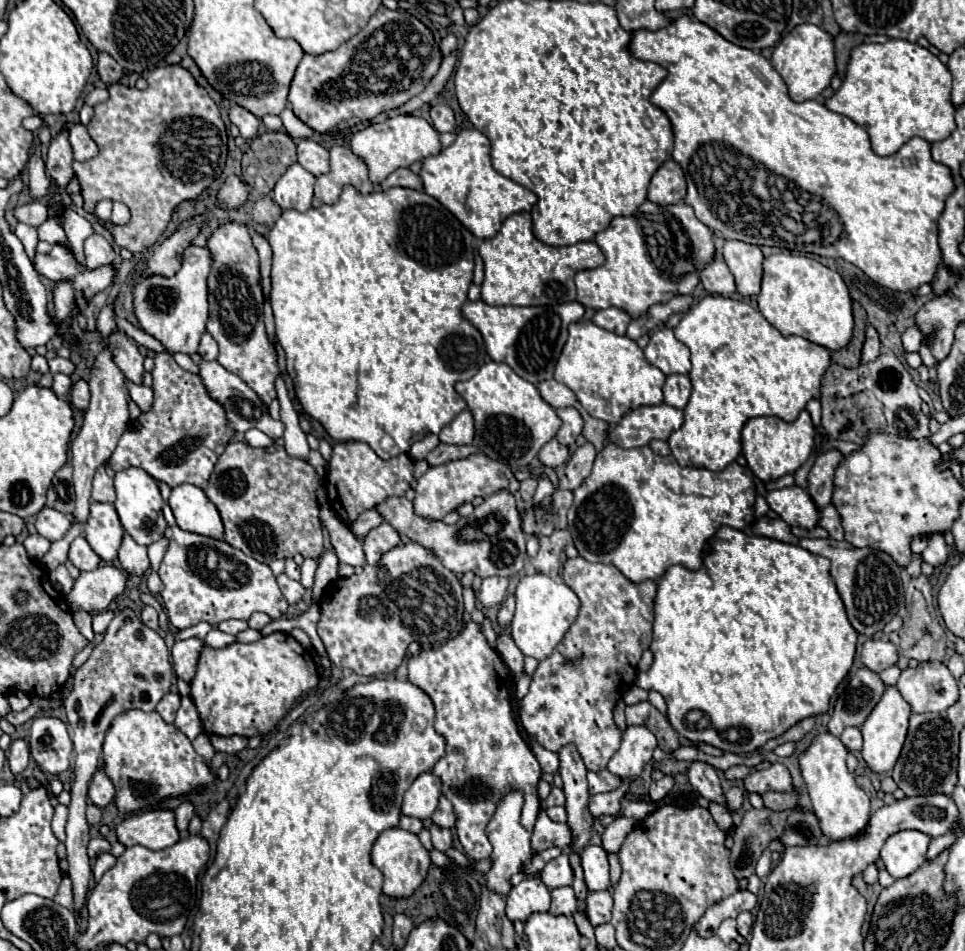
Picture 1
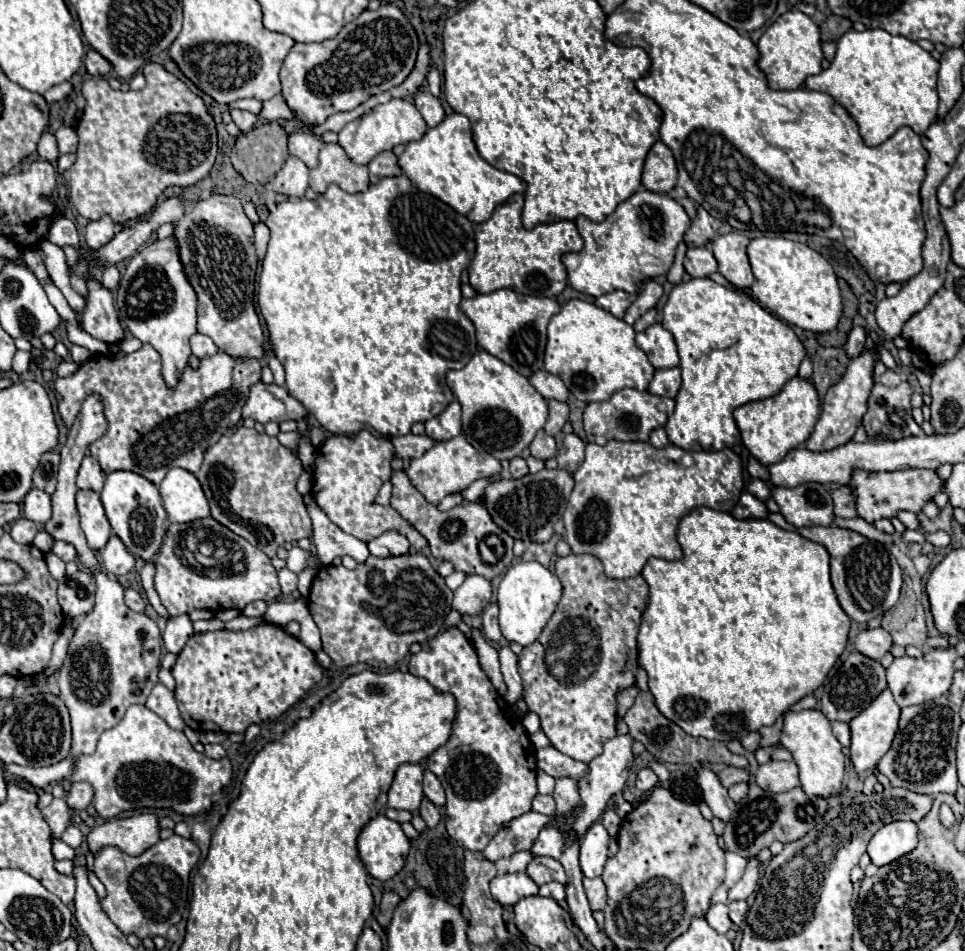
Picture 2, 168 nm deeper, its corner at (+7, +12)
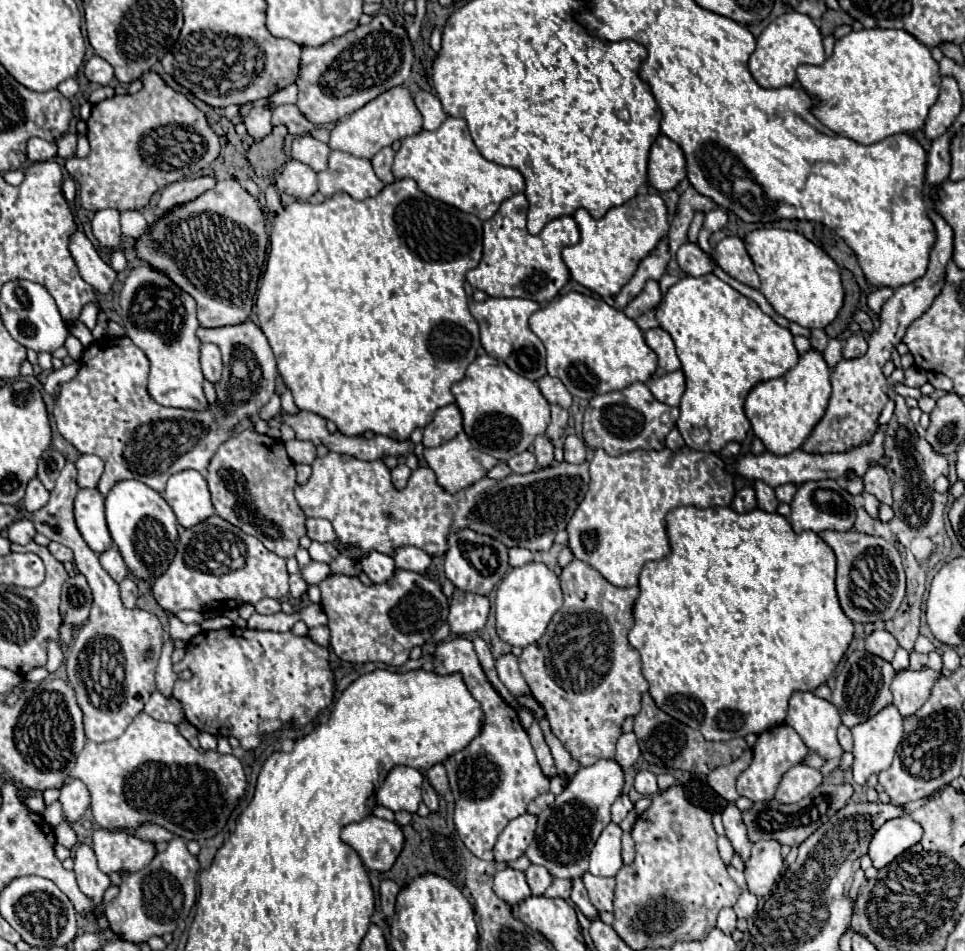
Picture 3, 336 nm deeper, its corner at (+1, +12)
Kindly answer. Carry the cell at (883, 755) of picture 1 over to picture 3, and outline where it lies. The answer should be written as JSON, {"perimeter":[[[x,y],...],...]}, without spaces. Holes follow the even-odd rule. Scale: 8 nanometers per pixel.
{"perimeter":[[[889,704],[879,714],[865,720],[863,724],[853,726],[851,732],[853,732],[853,740],[855,740],[855,748],[853,748],[855,760],[853,760],[853,768],[851,768],[853,780],[863,786],[871,774],[879,774],[881,770],[889,768],[895,748],[899,746],[899,742],[903,738],[903,716],[897,712],[897,708],[893,704]]]}

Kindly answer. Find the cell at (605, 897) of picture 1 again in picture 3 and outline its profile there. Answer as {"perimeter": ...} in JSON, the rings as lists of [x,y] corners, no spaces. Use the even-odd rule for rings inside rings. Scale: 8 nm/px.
{"perimeter":[[[589,872],[583,874],[583,884],[589,892],[591,904],[599,912],[613,912],[613,888],[615,888],[615,878],[603,878],[603,876],[593,876]]]}

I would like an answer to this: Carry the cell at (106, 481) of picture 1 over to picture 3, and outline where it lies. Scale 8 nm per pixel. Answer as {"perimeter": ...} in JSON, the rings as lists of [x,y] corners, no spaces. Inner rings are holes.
{"perimeter":[[[83,454],[75,462],[77,466],[77,484],[79,488],[97,488],[99,478],[103,474],[103,460],[93,454]]]}

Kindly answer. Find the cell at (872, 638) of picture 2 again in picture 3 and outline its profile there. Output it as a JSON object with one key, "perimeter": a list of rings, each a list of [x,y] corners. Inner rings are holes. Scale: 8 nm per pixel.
{"perimeter":[[[875,630],[865,638],[865,650],[873,652],[875,656],[891,662],[893,660],[893,652],[897,650],[897,640],[893,634],[889,634],[887,630]]]}

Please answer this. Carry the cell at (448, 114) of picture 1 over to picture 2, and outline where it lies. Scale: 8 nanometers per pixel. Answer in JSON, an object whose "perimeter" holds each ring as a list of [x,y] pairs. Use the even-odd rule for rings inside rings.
{"perimeter":[[[417,92],[415,94],[415,106],[423,114],[429,128],[439,124],[443,120],[443,116],[445,116],[441,102],[431,92]]]}

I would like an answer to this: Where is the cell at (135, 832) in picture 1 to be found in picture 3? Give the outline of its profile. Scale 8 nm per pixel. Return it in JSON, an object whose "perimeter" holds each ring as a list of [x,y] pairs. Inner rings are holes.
{"perimeter":[[[93,830],[93,850],[103,872],[137,872],[157,854],[155,844],[141,840],[127,830]]]}

